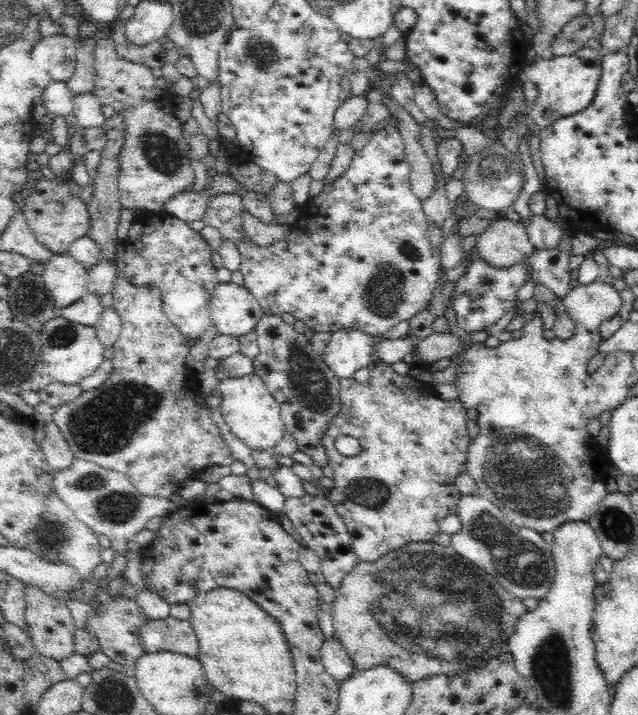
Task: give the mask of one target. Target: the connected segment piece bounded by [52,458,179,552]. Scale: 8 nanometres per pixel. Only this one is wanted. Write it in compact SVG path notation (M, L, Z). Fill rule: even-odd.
M74 458L72 465L65 470L54 472L52 476L54 492L64 504L74 511L76 518L92 528L96 535L108 537L116 552L127 548L134 536L146 529L154 516L170 515L179 507L170 499L141 495L124 474L106 470L94 462Z

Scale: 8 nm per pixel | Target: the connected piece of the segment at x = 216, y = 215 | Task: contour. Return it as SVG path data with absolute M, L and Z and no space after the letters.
M218 194L212 196L206 204L202 221L216 228L224 240L234 243L239 248L239 242L244 237L248 237L243 229L243 212L240 196Z

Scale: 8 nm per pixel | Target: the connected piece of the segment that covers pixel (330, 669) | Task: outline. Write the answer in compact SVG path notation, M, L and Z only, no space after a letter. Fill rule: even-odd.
M337 634L325 638L321 646L321 659L326 671L338 682L346 680L355 672L353 658L337 639Z

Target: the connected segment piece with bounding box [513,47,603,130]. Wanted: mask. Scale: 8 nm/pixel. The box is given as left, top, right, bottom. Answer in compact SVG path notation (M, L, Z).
M582 48L569 56L555 56L551 60L540 59L523 67L514 85L533 82L539 90L529 115L536 121L538 130L544 130L556 119L584 110L595 97L602 72L603 56L594 48Z

